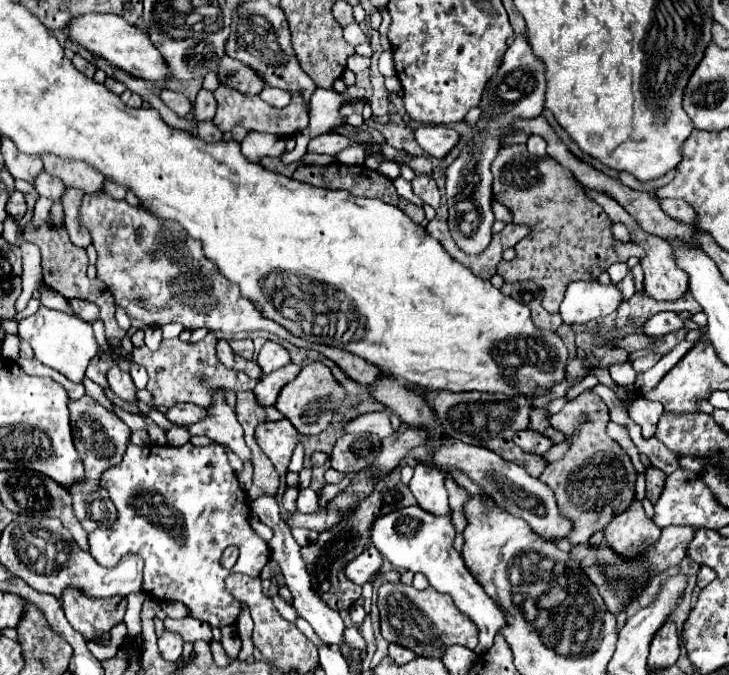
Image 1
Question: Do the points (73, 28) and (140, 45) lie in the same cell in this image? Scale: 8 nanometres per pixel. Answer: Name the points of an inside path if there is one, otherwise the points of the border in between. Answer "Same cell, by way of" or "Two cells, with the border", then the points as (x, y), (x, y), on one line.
Same cell, by way of (107, 39)

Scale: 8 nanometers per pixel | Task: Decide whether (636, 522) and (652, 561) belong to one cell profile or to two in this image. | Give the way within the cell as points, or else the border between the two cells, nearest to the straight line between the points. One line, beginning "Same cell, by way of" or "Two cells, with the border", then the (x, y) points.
Two cells, with the border (621, 557), (629, 560), (642, 558), (646, 554), (646, 551), (653, 544), (656, 544), (657, 540), (660, 540), (661, 530)

